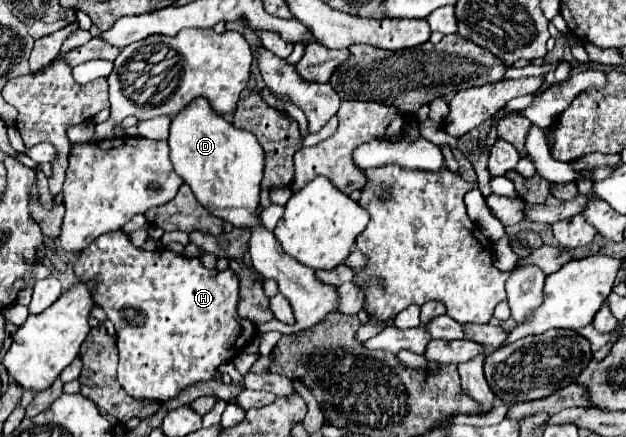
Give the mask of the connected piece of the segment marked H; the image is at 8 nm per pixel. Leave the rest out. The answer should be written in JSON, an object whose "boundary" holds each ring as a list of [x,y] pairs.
{"boundary":[[[115,230],[99,236],[79,254],[75,274],[79,280],[97,282],[95,302],[105,310],[117,330],[119,384],[133,398],[147,398],[155,402],[173,398],[181,388],[213,378],[219,364],[231,362],[235,354],[253,338],[255,324],[251,320],[241,320],[237,314],[239,278],[231,268],[223,272],[217,268],[209,270],[199,258],[187,258],[167,248],[147,252],[133,246],[127,232]]]}

